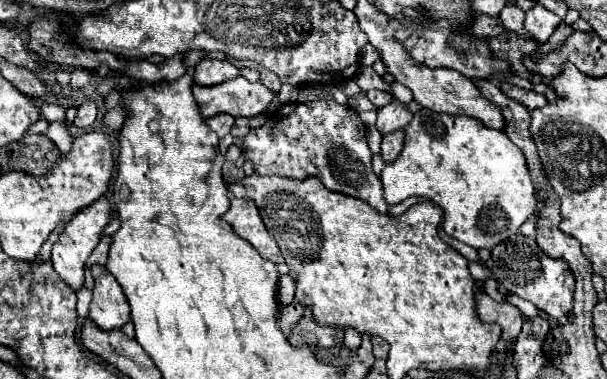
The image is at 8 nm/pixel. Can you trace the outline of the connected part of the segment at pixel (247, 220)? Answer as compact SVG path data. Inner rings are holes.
M232 198L232 204L230 204L230 210L224 214L224 220L232 226L232 230L248 240L262 258L274 262L274 264L280 264L284 262L284 256L280 254L278 246L276 246L276 240L268 234L260 214L258 214L258 208L252 200L240 200L240 198Z

